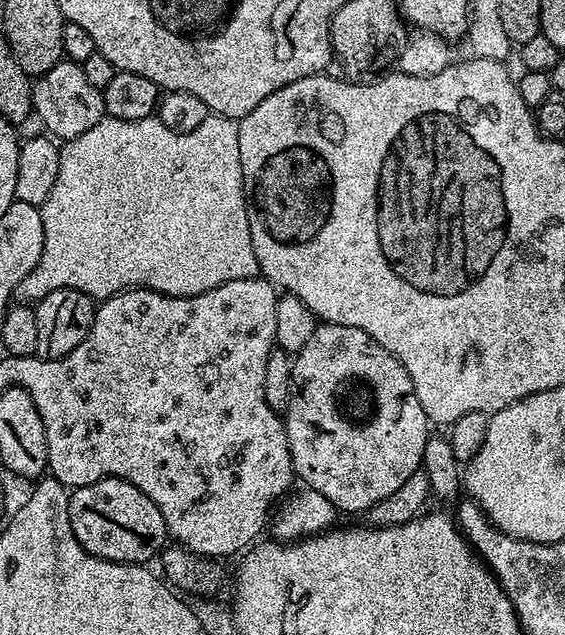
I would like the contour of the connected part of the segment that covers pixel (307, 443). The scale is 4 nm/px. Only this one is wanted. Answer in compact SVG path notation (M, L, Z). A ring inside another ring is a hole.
M322 322L312 332L308 344L304 344L304 348L300 348L298 353L293 355L292 361L294 363L292 368L292 396L288 408L284 411L284 421L294 473L301 481L302 478L306 481L305 485L309 489L326 497L334 506L335 511L361 510L361 512L367 512L385 498L390 498L404 484L408 476L419 470L422 465L425 444L427 439L431 437L432 431L430 429L432 426L427 419L424 408L420 408L420 400L416 396L412 380L408 376L404 364L400 364L400 360L393 358L379 342L372 340L372 336L368 336L368 332L344 324Z

